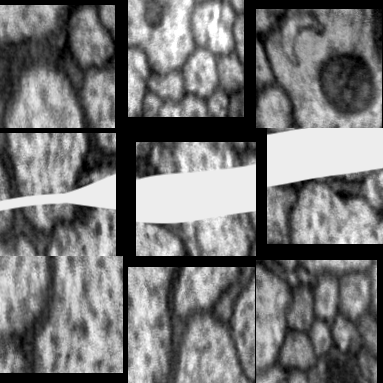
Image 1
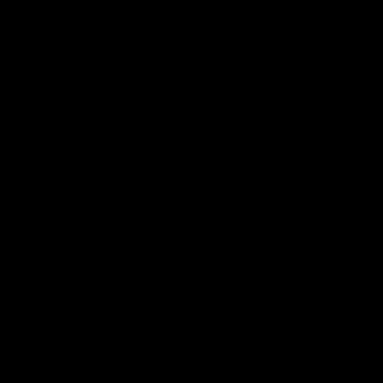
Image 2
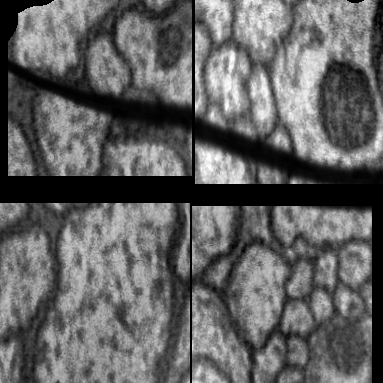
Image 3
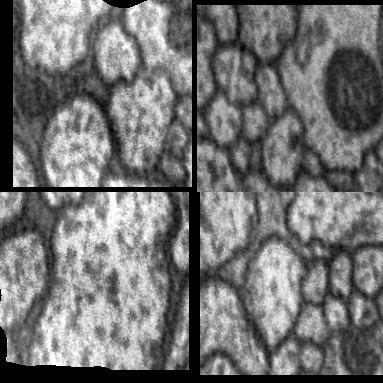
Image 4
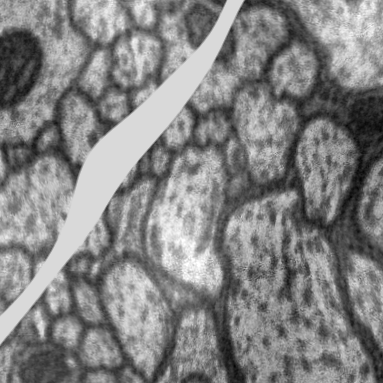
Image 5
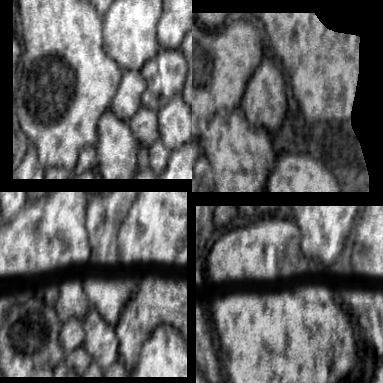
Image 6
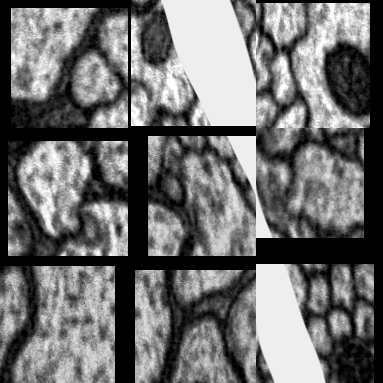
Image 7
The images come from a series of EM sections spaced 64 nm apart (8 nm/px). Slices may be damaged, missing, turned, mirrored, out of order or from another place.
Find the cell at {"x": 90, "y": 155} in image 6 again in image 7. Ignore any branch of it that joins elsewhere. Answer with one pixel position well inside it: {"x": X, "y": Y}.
{"x": 314, "y": 131}

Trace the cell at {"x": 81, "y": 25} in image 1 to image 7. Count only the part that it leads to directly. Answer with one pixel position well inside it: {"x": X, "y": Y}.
{"x": 95, "y": 85}

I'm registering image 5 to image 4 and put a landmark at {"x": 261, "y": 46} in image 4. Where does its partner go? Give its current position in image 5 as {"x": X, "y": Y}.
{"x": 108, "y": 29}

